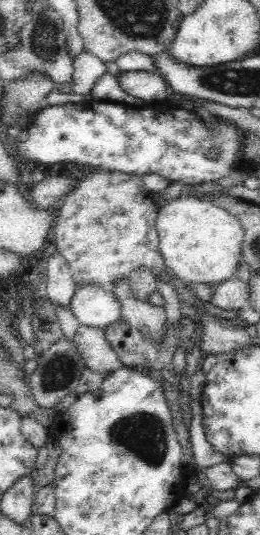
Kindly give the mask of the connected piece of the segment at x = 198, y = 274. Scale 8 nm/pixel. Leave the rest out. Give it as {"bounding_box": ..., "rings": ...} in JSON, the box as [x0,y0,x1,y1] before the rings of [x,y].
{"bounding_box":[155,193,244,285],"rings":[[[183,193],[165,202],[156,211],[155,229],[164,265],[173,269],[185,285],[223,282],[235,276],[244,231],[231,212],[217,207],[203,195]]]}

